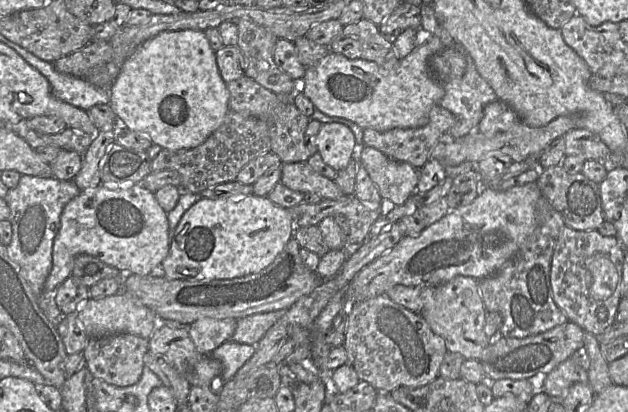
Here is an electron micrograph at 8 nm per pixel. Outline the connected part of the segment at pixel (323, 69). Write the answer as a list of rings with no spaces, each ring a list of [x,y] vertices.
[[[432,35],[428,38],[428,40],[418,45],[408,56],[404,57],[403,59],[400,59],[398,63],[394,66],[393,69],[386,69],[384,67],[379,66],[373,61],[367,61],[363,59],[348,59],[342,54],[330,52],[328,55],[326,55],[318,64],[310,67],[306,67],[306,72],[304,75],[304,89],[303,94],[311,100],[313,105],[317,110],[324,113],[325,115],[331,116],[331,117],[340,117],[345,118],[347,120],[350,120],[357,125],[359,125],[363,129],[374,129],[380,132],[388,131],[395,128],[418,128],[424,126],[429,119],[429,114],[435,105],[438,105],[441,101],[441,99],[444,96],[444,88],[441,85],[441,83],[437,80],[437,78],[433,75],[431,69],[430,69],[430,59],[440,52],[442,49],[447,47],[453,47],[453,46],[445,46],[441,40],[435,36]]]

